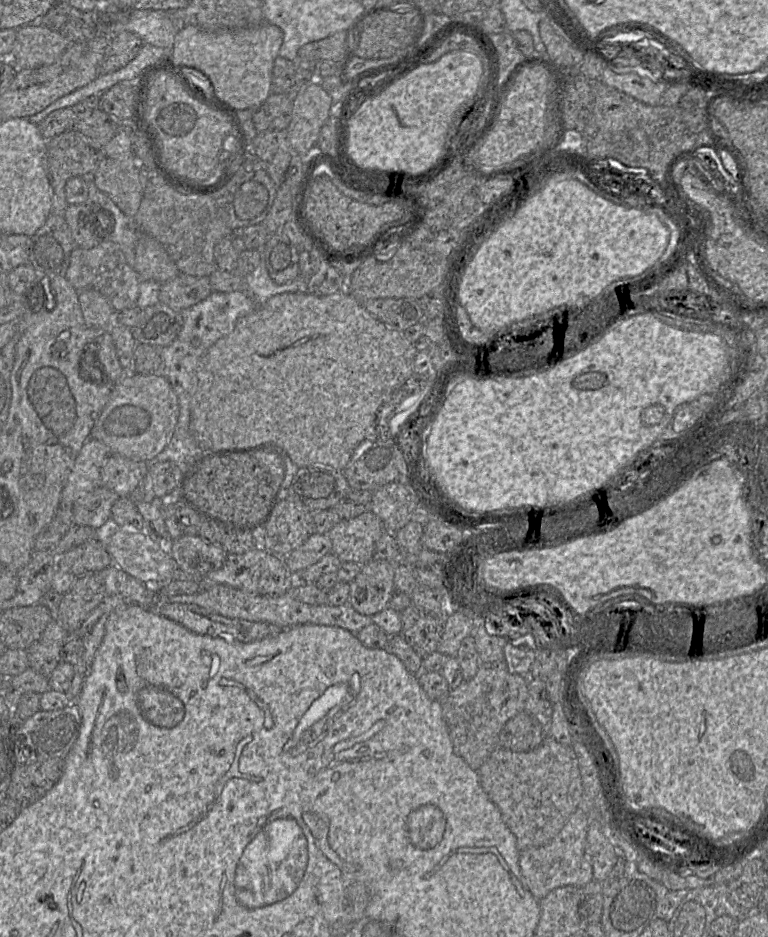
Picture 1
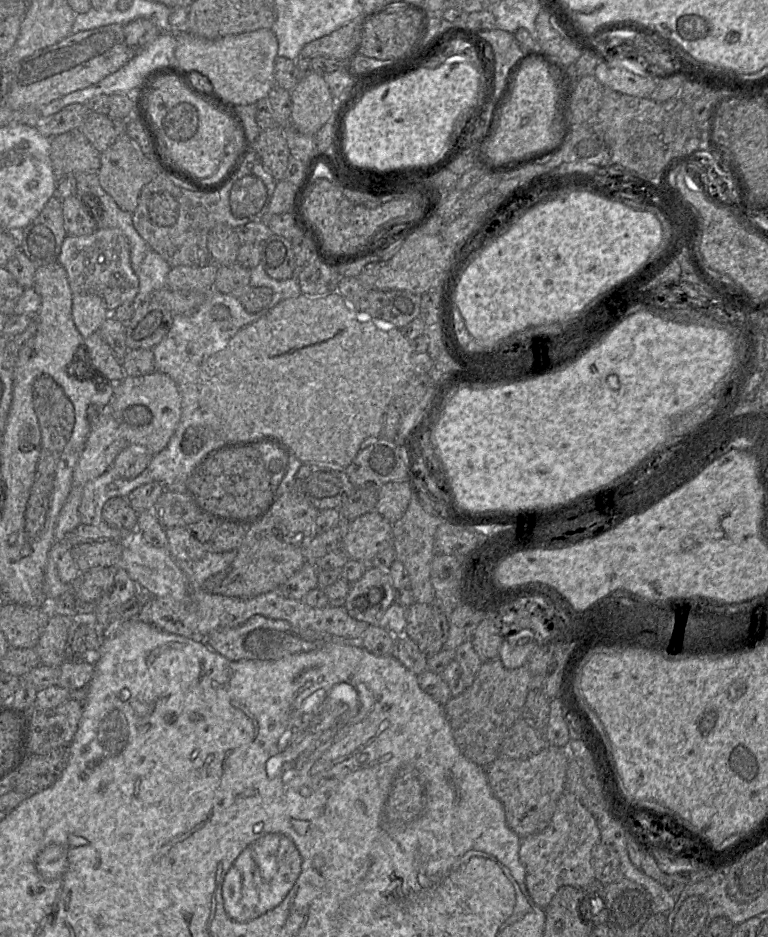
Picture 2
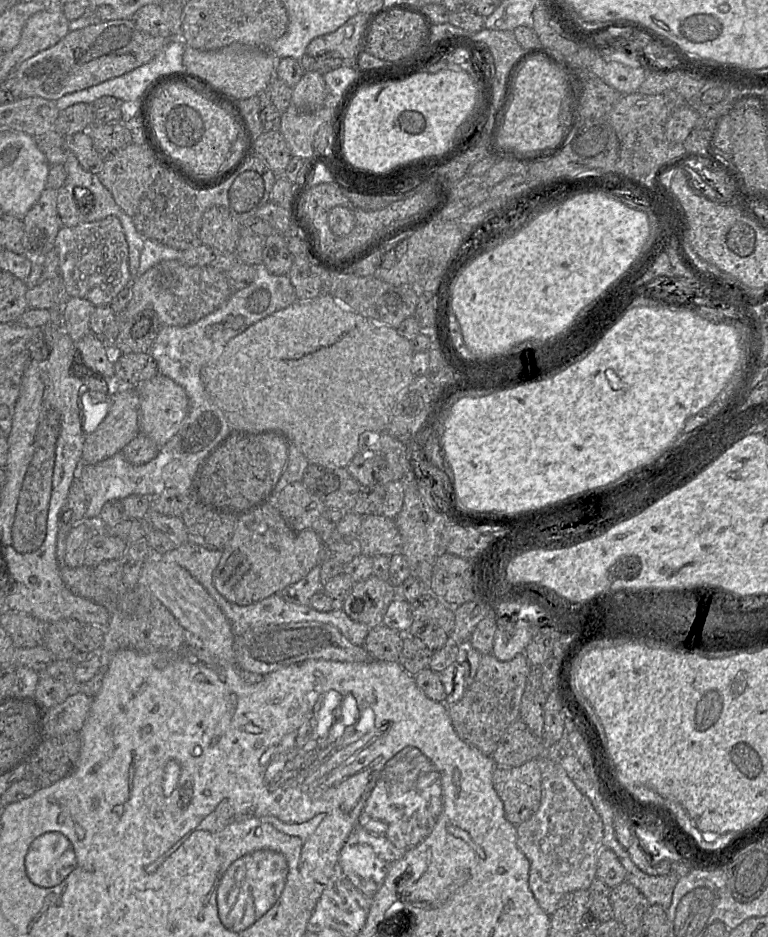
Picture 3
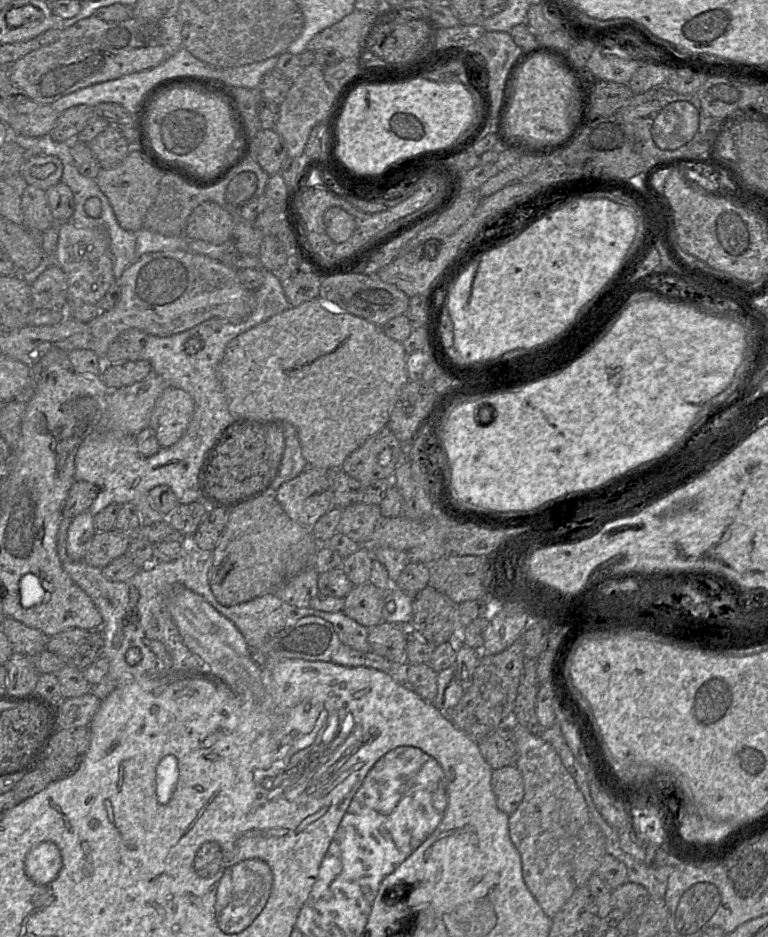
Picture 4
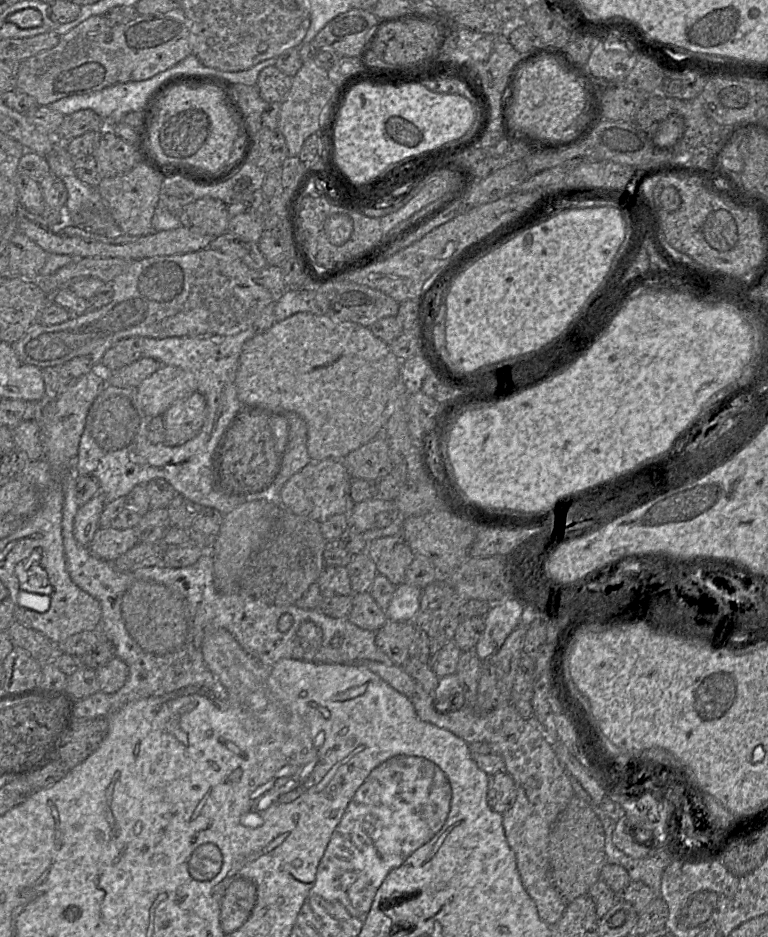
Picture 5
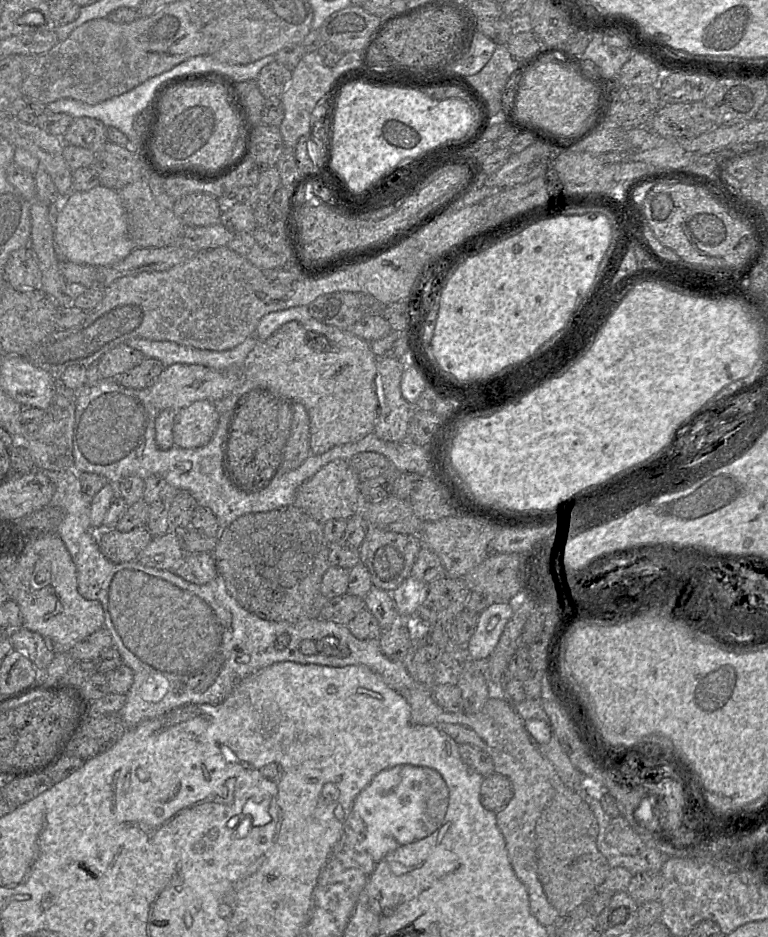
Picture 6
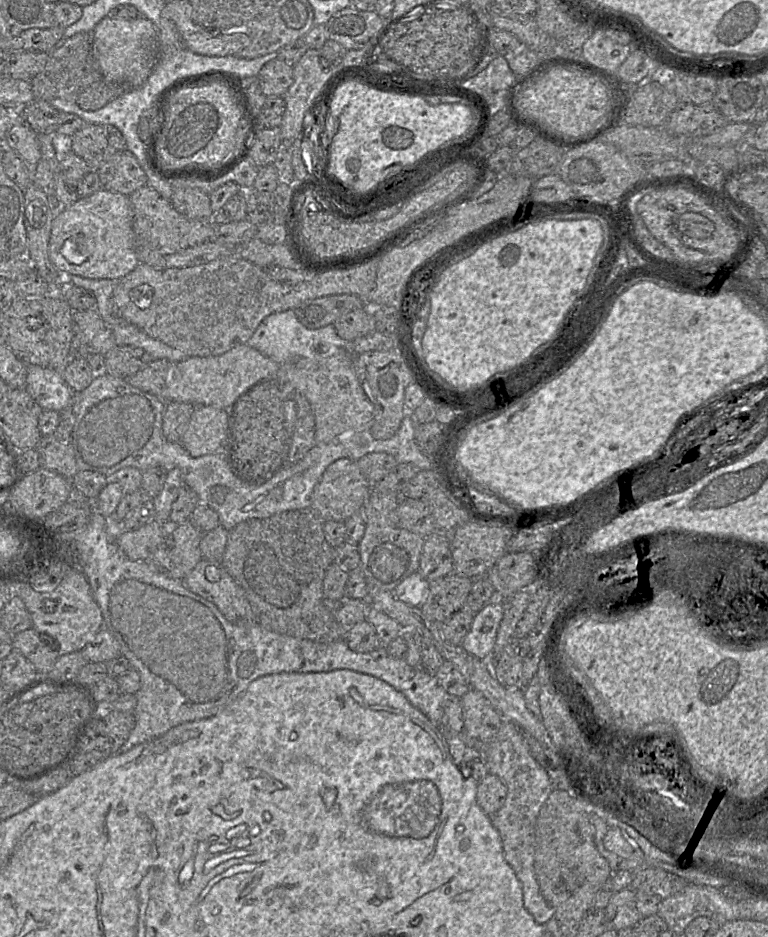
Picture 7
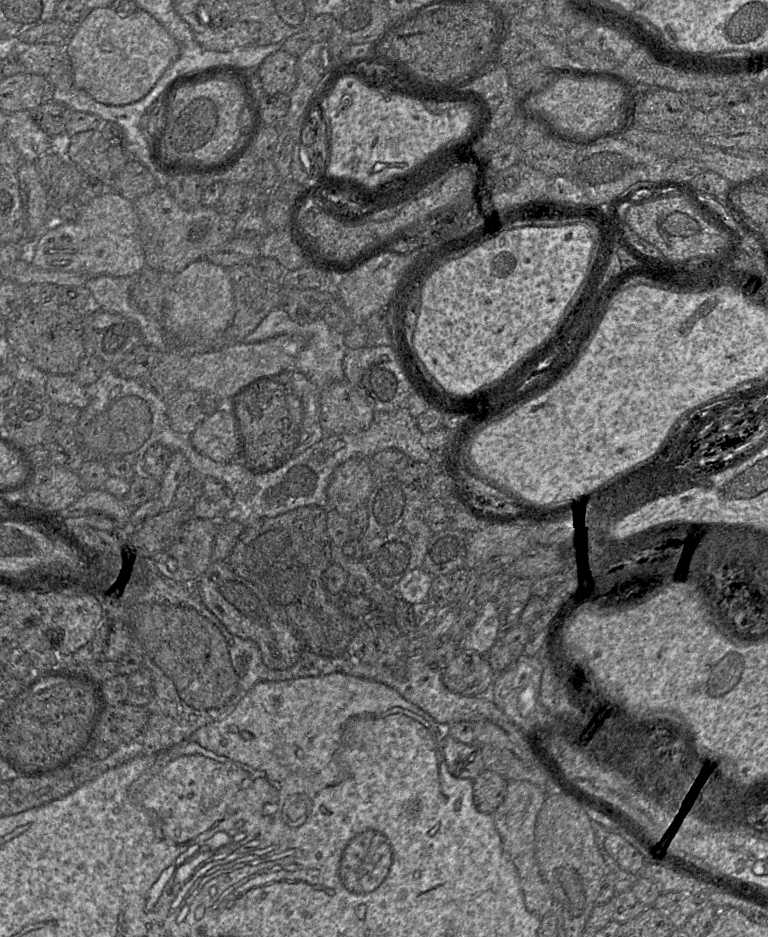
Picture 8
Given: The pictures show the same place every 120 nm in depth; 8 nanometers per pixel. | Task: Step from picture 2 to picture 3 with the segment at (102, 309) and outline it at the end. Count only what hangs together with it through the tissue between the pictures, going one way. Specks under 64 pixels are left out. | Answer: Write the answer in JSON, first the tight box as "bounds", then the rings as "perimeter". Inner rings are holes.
{"bounds":[63,297,96,343],"perimeter":[[[69,297],[63,305],[64,328],[74,343],[90,332],[90,316],[96,308],[89,300]]]}

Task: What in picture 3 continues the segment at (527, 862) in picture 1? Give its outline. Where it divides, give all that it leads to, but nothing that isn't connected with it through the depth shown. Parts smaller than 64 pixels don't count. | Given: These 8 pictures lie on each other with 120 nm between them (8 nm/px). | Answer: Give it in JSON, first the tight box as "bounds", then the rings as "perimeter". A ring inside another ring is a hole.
{"bounds":[517,757,603,915],"perimeter":[[[547,757],[533,759],[540,759],[541,801],[537,811],[517,825],[517,845],[530,863],[529,888],[539,906],[551,915],[565,894],[587,890],[597,878],[603,823],[591,801],[559,764]]]}

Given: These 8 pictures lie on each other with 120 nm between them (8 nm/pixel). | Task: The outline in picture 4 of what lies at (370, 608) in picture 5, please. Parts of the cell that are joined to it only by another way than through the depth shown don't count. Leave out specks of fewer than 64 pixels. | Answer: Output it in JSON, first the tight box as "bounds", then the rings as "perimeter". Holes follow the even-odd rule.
{"bounds":[343,583,385,628],"perimeter":[[[372,583],[354,585],[344,598],[343,612],[359,624],[371,628],[383,621],[385,592]]]}

